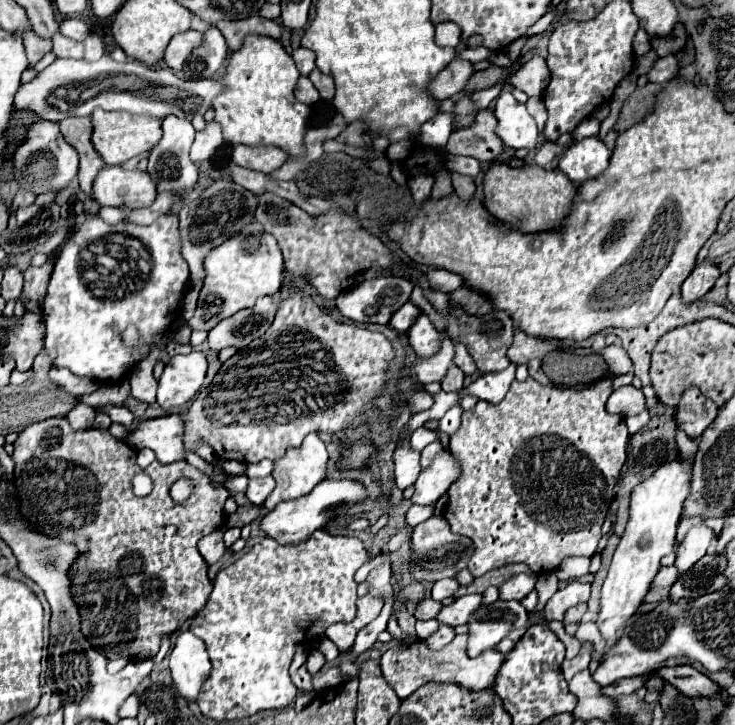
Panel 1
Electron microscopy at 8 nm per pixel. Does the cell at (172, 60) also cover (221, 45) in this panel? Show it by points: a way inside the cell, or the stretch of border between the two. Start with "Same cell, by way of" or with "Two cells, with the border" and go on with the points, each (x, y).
Two cells, with the border (180, 73), (183, 69), (184, 63), (186, 62), (186, 59), (189, 58), (189, 56), (193, 53), (194, 47), (199, 47), (202, 44), (204, 34)

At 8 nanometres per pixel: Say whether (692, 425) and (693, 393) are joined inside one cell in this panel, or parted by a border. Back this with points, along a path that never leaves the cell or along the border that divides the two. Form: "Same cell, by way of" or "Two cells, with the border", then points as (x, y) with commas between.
Same cell, by way of (694, 425), (699, 419), (693, 401)

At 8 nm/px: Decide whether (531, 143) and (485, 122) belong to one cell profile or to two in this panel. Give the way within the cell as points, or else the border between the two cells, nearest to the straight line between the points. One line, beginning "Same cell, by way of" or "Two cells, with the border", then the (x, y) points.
Two cells, with the border (492, 108), (494, 111), (494, 115), (497, 117), (498, 120), (498, 126), (496, 131), (497, 134), (501, 137), (501, 140), (504, 142), (504, 145)

